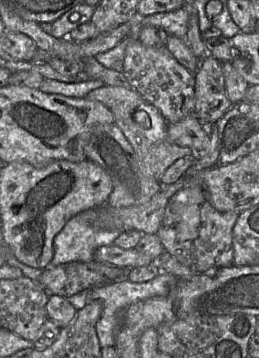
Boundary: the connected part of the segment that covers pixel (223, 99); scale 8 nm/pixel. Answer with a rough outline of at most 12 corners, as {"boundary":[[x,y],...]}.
{"boundary":[[207,55],[194,74],[196,115],[217,122],[233,105],[222,62]]}

